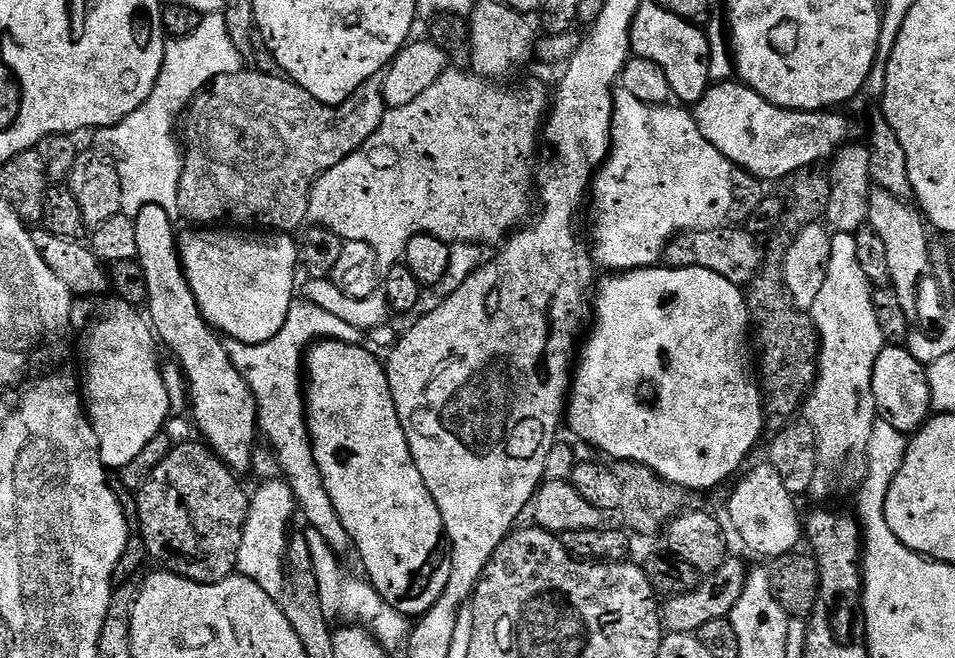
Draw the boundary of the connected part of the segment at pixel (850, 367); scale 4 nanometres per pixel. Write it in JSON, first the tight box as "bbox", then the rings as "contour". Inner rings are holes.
{"bbox":[810,232,886,384],"contour":[[[839,232],[831,237],[832,248],[829,252],[826,277],[822,283],[825,294],[813,297],[810,304],[810,315],[818,330],[819,339],[825,342],[824,352],[830,358],[824,358],[824,366],[828,372],[834,368],[840,374],[850,374],[850,382],[864,384],[866,368],[872,368],[876,356],[886,347],[886,337],[879,326],[878,312],[872,304],[871,275],[860,274],[856,266],[856,253],[860,251],[860,242],[853,233]],[[842,338],[842,342],[832,342]]]}

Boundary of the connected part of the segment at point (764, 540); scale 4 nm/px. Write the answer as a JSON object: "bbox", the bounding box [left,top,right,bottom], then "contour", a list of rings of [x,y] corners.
{"bbox":[728,478,804,560],"contour":[[[748,478],[744,485],[735,488],[728,502],[728,516],[743,544],[764,560],[787,557],[804,538],[802,518],[796,514],[790,518],[789,510],[782,506],[787,500],[787,492],[781,487],[766,492],[768,482],[764,478]]]}

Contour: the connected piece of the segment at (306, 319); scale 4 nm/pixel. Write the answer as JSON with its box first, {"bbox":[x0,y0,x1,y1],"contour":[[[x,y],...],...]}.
{"bbox":[227,302,353,557],"contour":[[[294,302],[288,309],[288,315],[284,319],[284,325],[276,331],[276,335],[271,340],[267,340],[264,344],[253,344],[245,346],[235,342],[229,343],[227,359],[231,365],[243,375],[247,376],[249,389],[258,397],[258,428],[268,435],[273,446],[276,447],[276,456],[280,459],[280,464],[284,467],[287,483],[290,485],[291,492],[290,504],[297,504],[299,511],[304,511],[304,516],[308,519],[306,526],[309,532],[312,532],[312,540],[323,540],[330,546],[330,550],[334,550],[334,554],[338,557],[347,557],[347,552],[353,551],[352,540],[346,534],[346,530],[342,526],[334,506],[330,502],[330,498],[324,489],[324,479],[321,476],[321,469],[318,467],[316,457],[314,455],[314,447],[308,435],[308,425],[306,423],[306,412],[303,407],[298,406],[298,394],[302,392],[302,357],[305,355],[306,349],[321,341],[339,340],[344,336],[346,327],[343,322],[336,319],[328,312],[316,307],[314,304],[307,302]]]}

